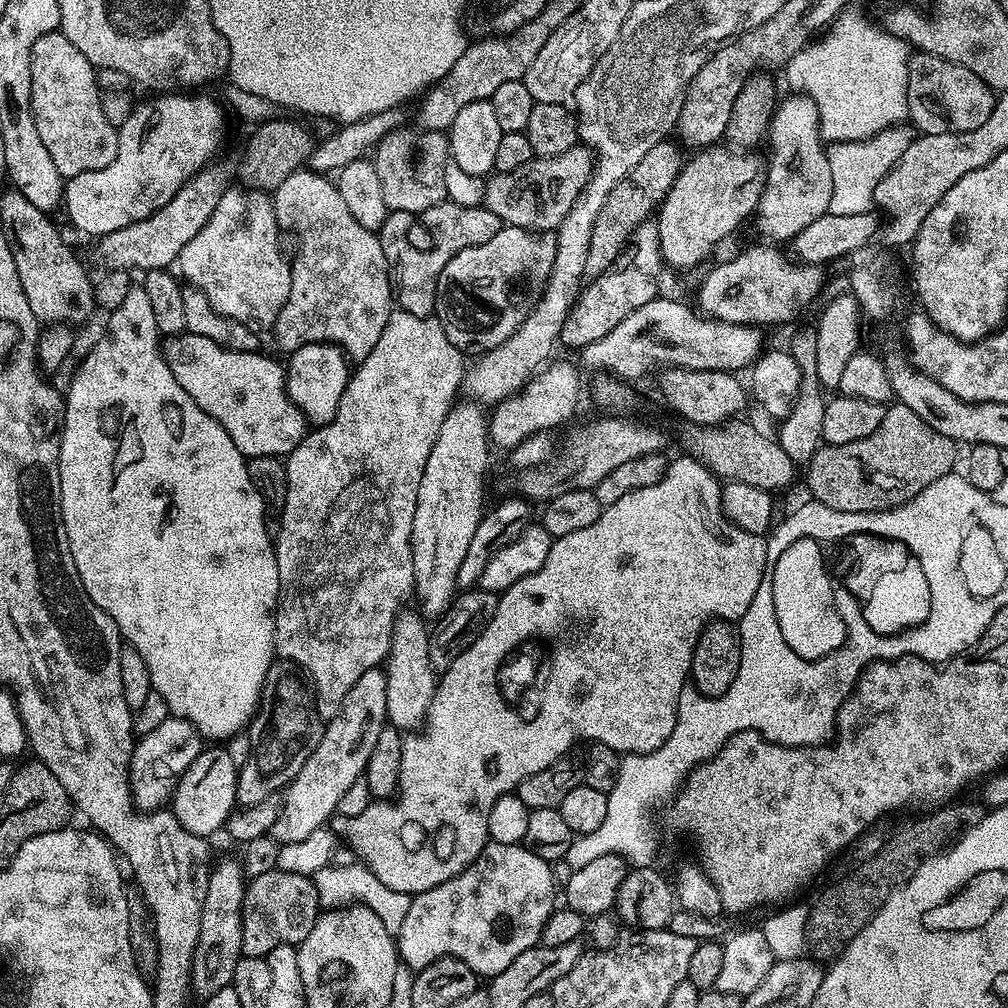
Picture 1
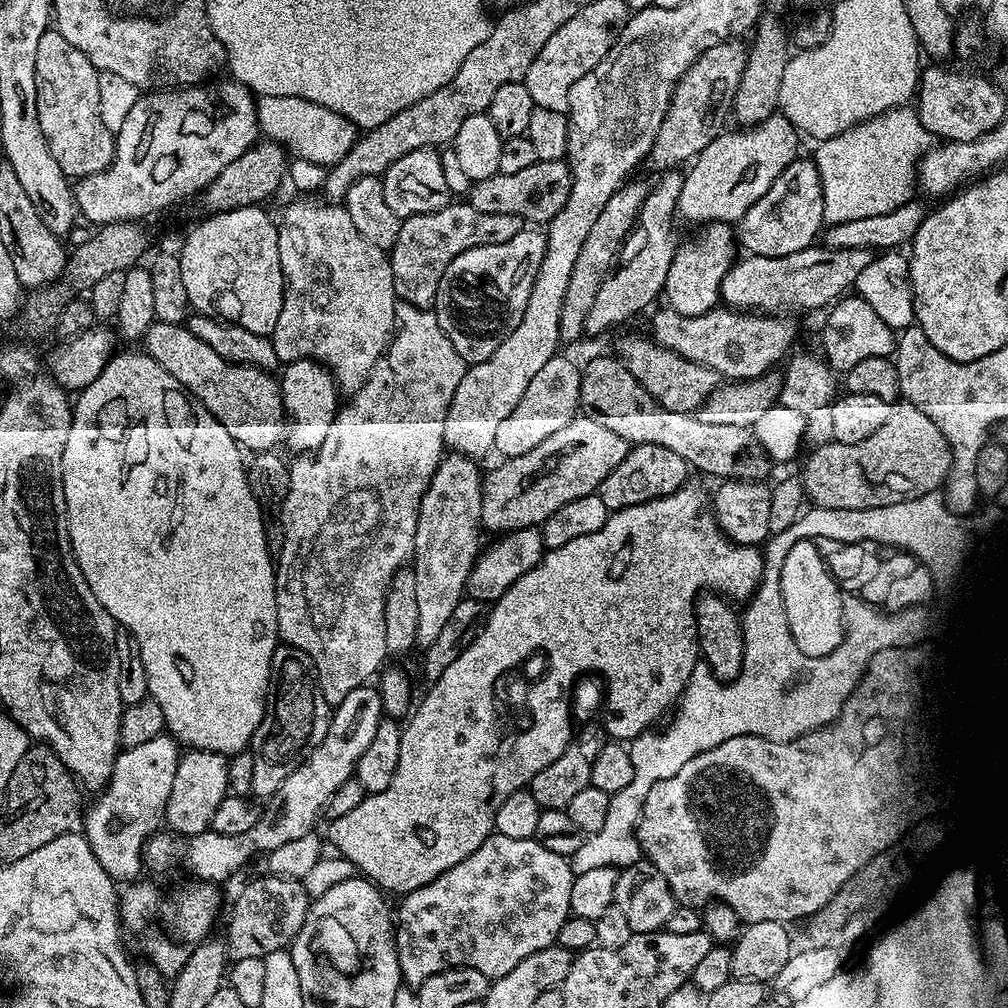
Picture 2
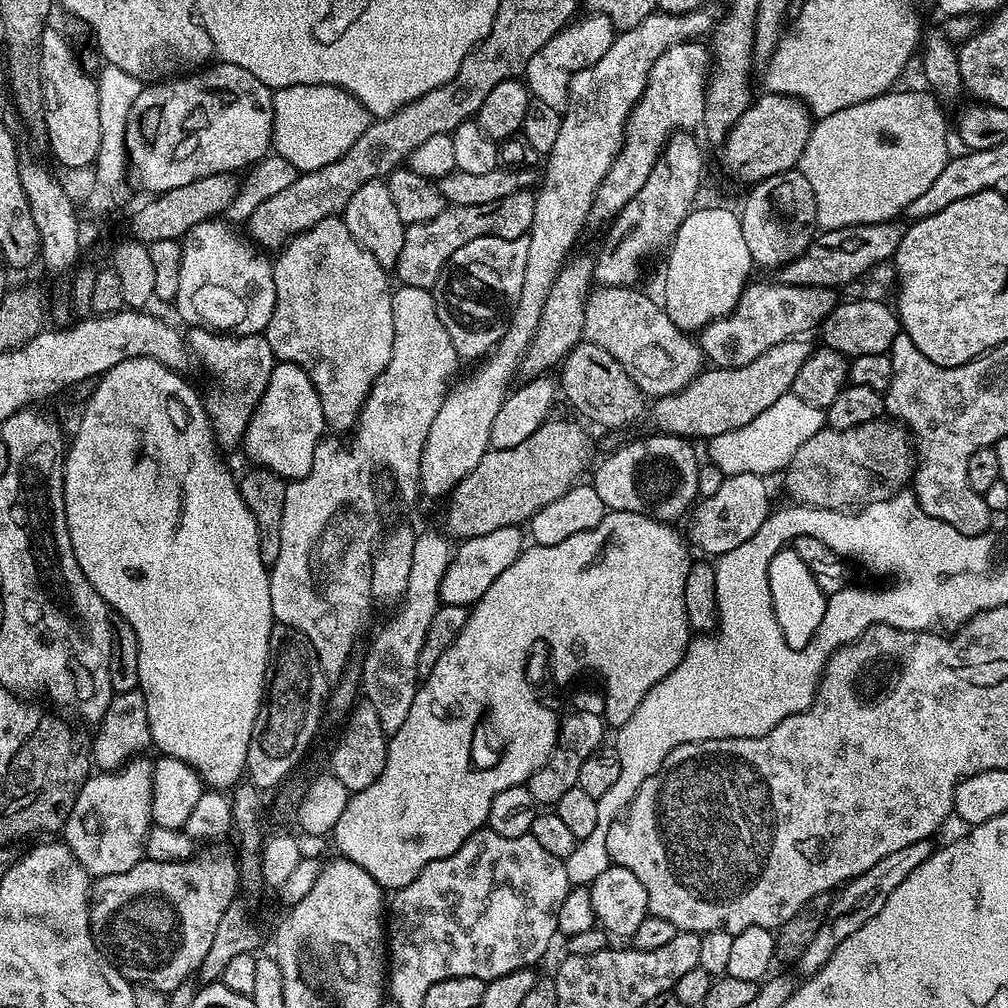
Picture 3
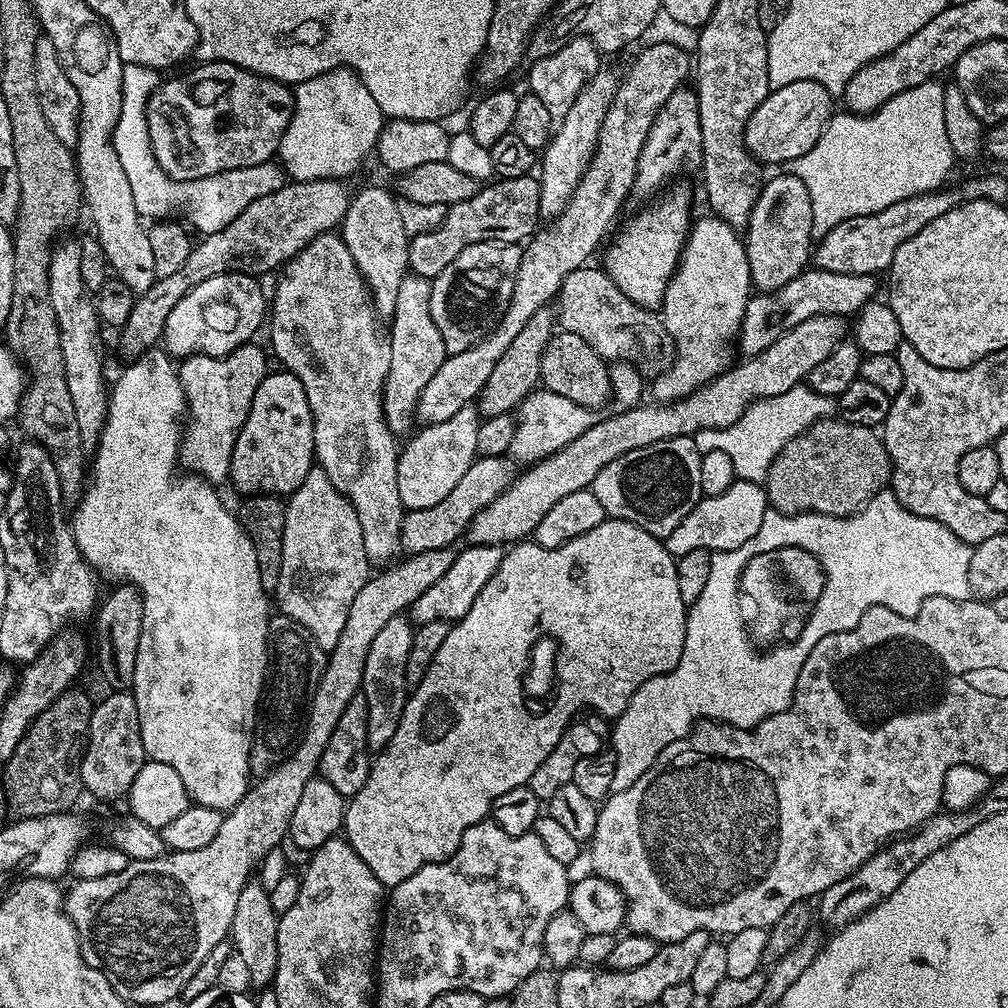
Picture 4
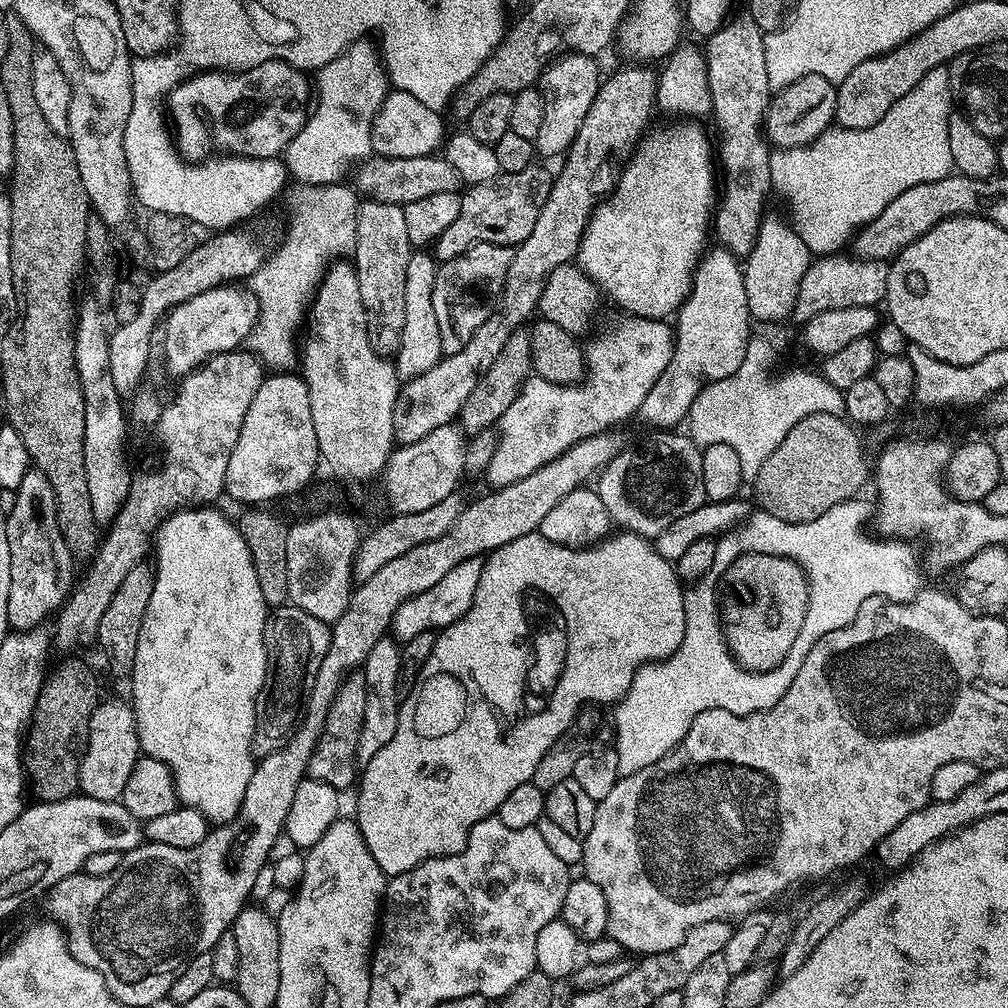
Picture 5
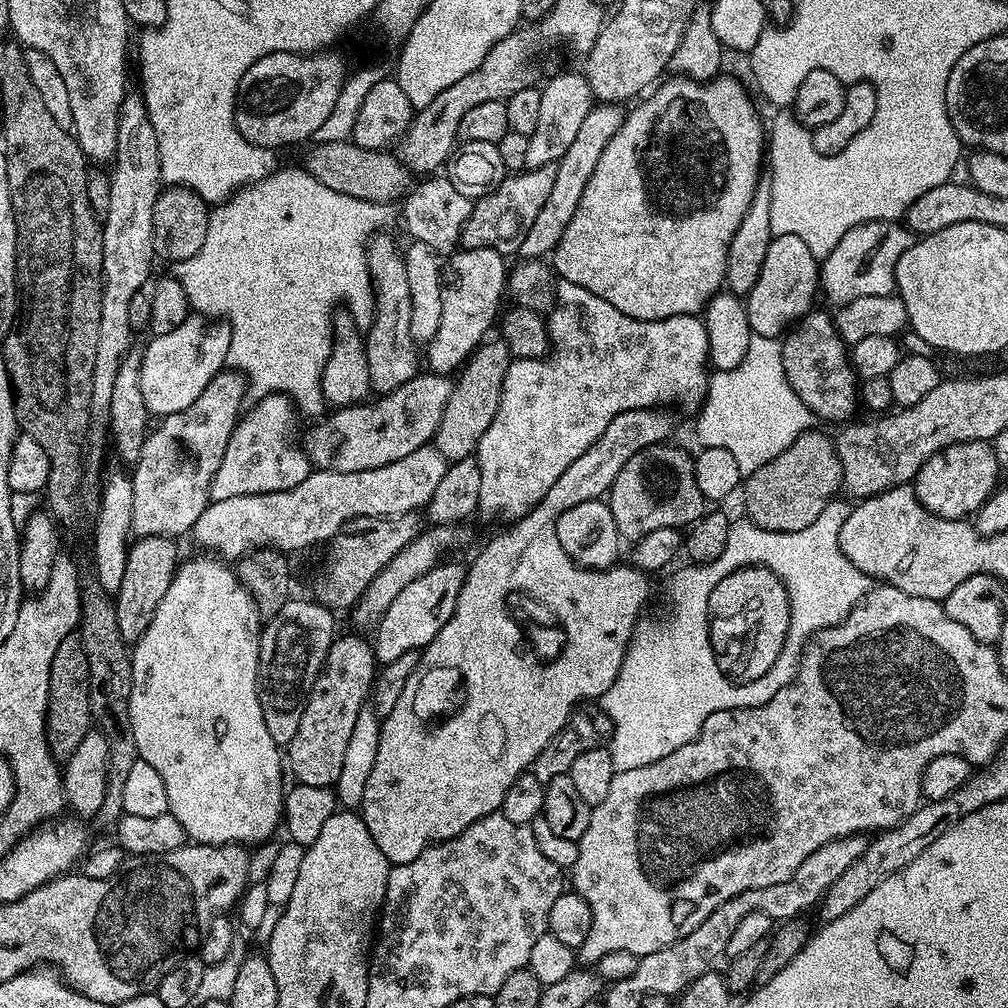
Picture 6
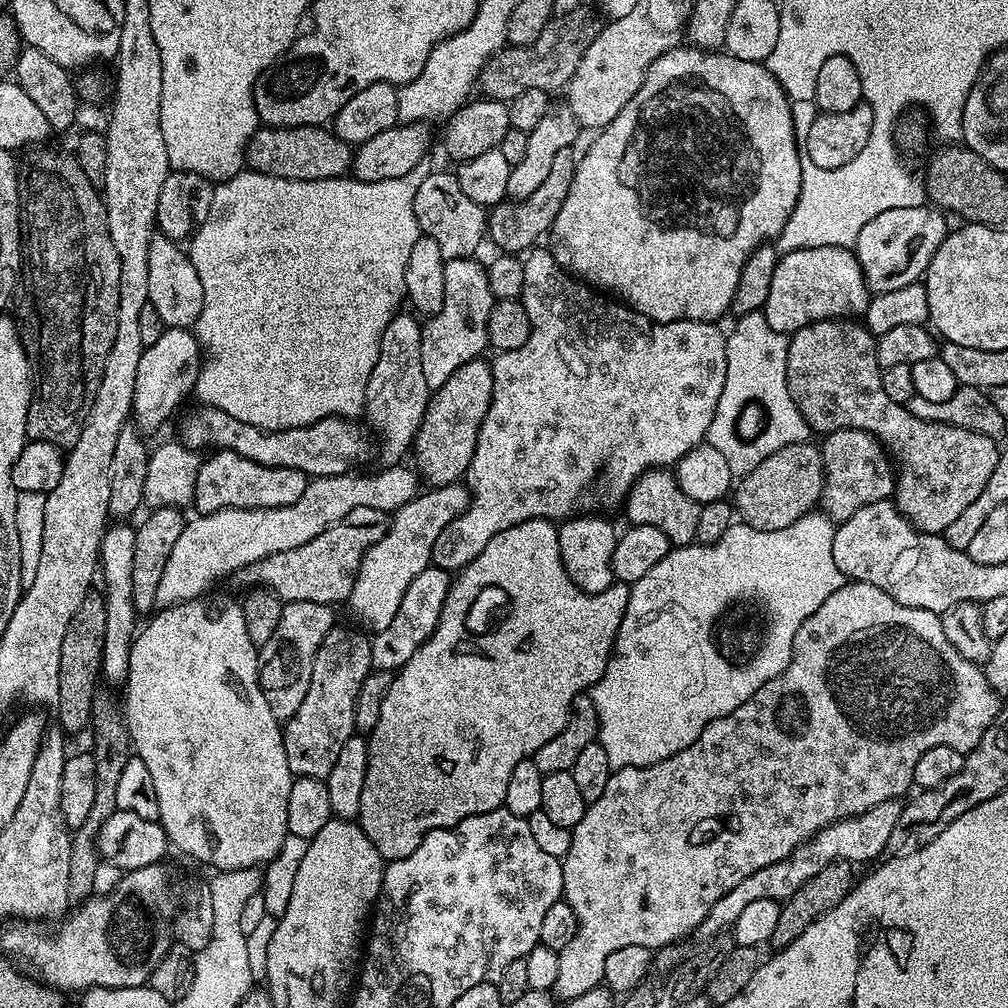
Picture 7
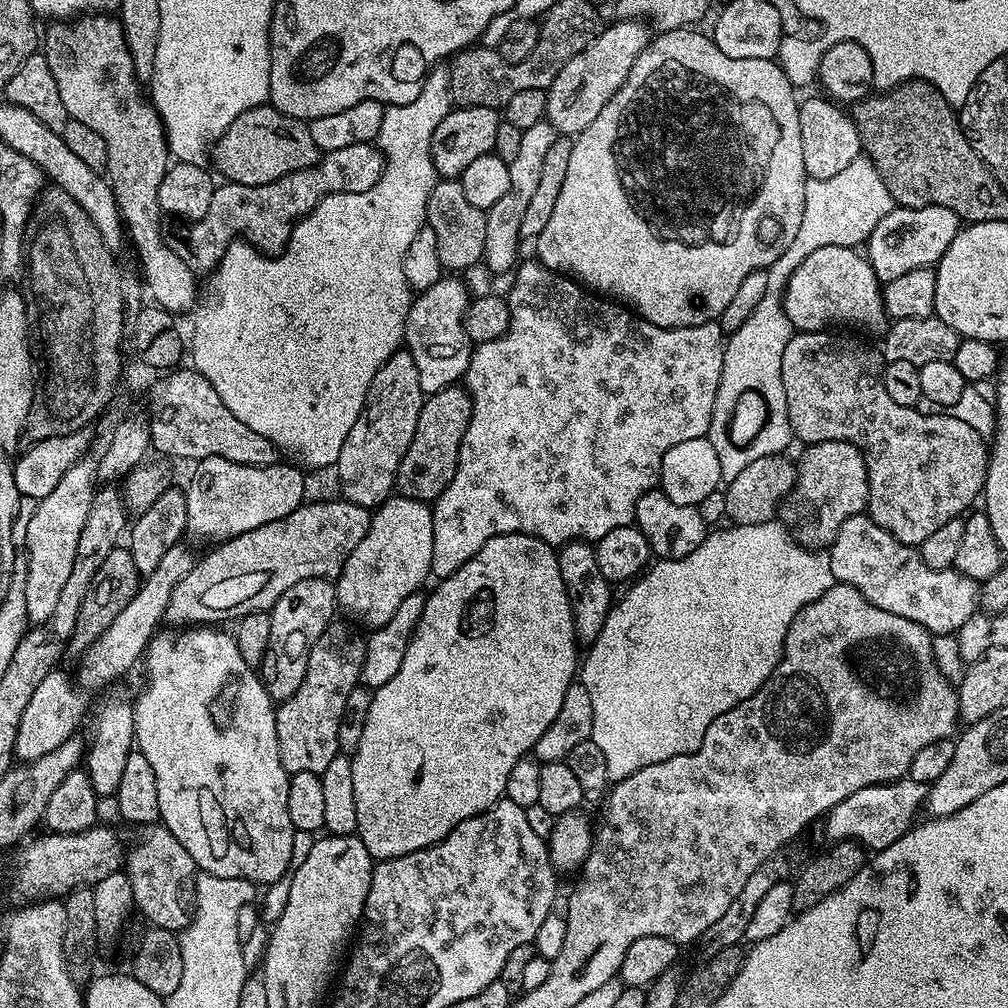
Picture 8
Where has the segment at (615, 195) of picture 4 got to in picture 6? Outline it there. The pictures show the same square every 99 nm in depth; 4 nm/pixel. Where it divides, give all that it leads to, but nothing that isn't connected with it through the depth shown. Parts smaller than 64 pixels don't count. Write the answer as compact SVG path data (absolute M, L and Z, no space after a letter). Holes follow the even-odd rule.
M599 103L590 109L586 118L582 118L582 126L578 129L574 142L570 142L570 150L566 150L566 154L562 154L556 164L554 190L550 192L546 206L542 206L542 210L538 212L538 218L534 218L526 238L520 243L520 252L525 257L544 258L555 252L566 226L570 226L570 218L574 218L574 212L578 210L578 202L582 198L582 192L586 190L590 174L594 174L598 158L602 158L602 150L606 150L610 138L618 134L625 115L625 109L621 105ZM424 370L393 392L381 395L377 404L339 407L329 420L314 425L305 434L304 453L313 469L321 472L357 472L390 466L390 462L398 462L398 458L406 458L406 454L433 443L453 385L448 376Z

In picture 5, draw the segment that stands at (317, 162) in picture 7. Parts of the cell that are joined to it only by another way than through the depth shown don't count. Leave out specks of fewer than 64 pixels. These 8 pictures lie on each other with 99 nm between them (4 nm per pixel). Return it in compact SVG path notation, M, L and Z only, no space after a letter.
M440 154L418 158L386 158L373 155L365 159L357 168L360 169L356 172L355 191L361 197L387 204L403 206L410 202L418 202L418 198L430 198L430 194L456 192L462 184L454 166L450 166L450 162Z

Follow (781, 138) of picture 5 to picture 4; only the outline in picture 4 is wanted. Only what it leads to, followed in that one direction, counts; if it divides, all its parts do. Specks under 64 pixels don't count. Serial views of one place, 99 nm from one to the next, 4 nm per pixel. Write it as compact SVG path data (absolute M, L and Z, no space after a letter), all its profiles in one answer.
M794 81L788 86L773 88L768 97L759 104L744 131L744 144L761 165L791 165L793 160L802 158L806 150L818 142L828 121L834 115L833 93L826 86L814 81Z

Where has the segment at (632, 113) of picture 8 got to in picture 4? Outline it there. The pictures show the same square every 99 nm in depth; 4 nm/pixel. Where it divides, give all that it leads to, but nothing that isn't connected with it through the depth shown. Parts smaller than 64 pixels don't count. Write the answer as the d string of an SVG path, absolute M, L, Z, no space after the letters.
M684 182L673 183L663 193L664 201L657 208L648 208L645 212L638 213L620 233L617 231L611 237L612 245L610 240L608 253L602 262L603 270L623 294L636 304L651 310L661 307L668 282L675 274L683 254L690 221L693 219L692 196L688 193L687 186L680 183Z

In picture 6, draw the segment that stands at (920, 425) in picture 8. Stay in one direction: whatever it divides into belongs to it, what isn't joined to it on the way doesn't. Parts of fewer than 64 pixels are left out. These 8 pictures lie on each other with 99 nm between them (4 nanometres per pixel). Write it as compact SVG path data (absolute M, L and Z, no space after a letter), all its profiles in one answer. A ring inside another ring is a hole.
M813 310L783 337L782 370L788 375L790 386L812 411L813 417L848 422L858 408L858 380L850 367L850 348L840 339L836 322L831 315ZM987 440L946 446L918 470L914 481L918 502L922 502L922 506L934 515L947 520L971 517L997 490L1000 464L1001 457L996 455L995 447Z

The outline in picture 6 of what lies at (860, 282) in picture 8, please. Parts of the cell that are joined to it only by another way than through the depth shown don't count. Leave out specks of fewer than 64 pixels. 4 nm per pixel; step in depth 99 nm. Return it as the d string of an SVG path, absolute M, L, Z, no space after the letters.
M773 236L770 250L766 252L766 262L762 264L762 274L754 282L754 290L746 297L749 326L753 333L766 338L780 338L803 316L813 311L812 304L818 300L820 287L820 264L817 257L802 242L793 236Z

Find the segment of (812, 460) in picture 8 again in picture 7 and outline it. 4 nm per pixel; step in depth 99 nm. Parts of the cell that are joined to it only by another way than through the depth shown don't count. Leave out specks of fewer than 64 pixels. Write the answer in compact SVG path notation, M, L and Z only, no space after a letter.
M843 428L829 432L819 445L821 464L824 467L824 485L820 495L819 511L833 522L843 522L850 514L858 514L862 506L870 506L879 500L887 500L896 487L893 461L883 444L857 428Z

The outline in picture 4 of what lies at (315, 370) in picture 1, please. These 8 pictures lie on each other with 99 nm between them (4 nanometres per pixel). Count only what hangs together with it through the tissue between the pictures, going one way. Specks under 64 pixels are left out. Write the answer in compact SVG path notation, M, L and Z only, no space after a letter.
M287 370L279 371L269 371L262 386L258 386L250 414L238 434L238 442L234 442L230 480L236 483L240 494L291 494L298 486L302 486L306 474L310 474L314 467L314 422L306 390L302 390L302 382L295 374Z

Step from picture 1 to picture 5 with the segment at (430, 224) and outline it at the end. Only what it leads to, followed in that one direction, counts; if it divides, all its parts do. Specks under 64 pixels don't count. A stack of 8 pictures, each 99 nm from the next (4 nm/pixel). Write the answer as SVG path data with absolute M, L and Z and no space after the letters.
M533 166L518 170L518 174L501 172L495 180L471 185L468 193L460 196L458 218L454 218L447 230L442 230L435 242L435 259L440 262L453 260L475 244L515 246L530 238L534 222L538 222L538 214L542 214L542 206L546 206L546 198L550 198L553 179L551 171L548 173L544 168Z

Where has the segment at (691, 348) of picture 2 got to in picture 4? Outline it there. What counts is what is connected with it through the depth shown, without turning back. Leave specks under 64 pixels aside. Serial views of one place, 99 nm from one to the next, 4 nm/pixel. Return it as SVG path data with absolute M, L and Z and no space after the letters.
M812 266L776 292L760 292L753 295L745 308L738 335L740 348L745 352L743 355L748 358L758 355L762 350L766 350L766 346L782 338L782 334L794 330L798 322L806 322L806 318L822 314L851 317L877 295L876 282L876 276L834 274Z

